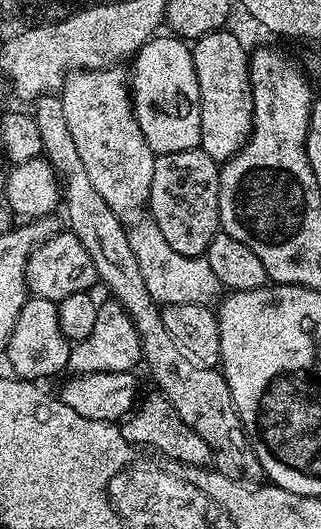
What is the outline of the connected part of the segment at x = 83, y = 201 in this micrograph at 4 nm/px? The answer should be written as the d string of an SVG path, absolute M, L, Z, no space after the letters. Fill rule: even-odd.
M55 94L39 96L34 100L33 108L37 130L41 134L43 156L53 165L61 181L61 208L67 211L66 227L77 238L81 238L81 246L89 250L98 283L104 284L111 291L108 293L129 314L141 342L142 363L147 363L159 387L156 389L167 397L173 410L181 414L181 422L201 434L201 439L209 446L214 471L234 480L258 481L263 476L263 467L261 462L257 462L257 454L239 420L227 379L219 368L206 368L190 360L179 349L177 342L169 338L160 305L155 303L146 289L145 278L141 278L141 266L137 266L137 254L133 254L128 229L123 229L124 221L109 206L109 202L97 194L85 170L85 162L81 162L81 154L77 154L73 134L69 134L69 125L65 123L62 99Z

